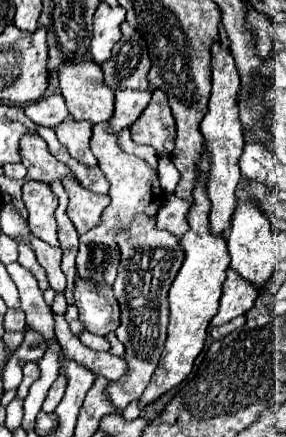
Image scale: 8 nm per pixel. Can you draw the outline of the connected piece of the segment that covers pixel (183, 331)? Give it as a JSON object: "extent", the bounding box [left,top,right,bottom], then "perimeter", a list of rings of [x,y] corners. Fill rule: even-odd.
{"extent":[138,155,230,409],"perimeter":[[[202,155],[200,165],[200,175],[198,183],[194,189],[194,203],[192,211],[188,211],[188,223],[190,229],[182,237],[182,247],[184,247],[184,263],[182,269],[178,271],[170,291],[168,291],[168,305],[170,305],[170,323],[168,323],[168,337],[166,337],[166,347],[160,355],[158,369],[154,371],[148,387],[144,389],[142,397],[138,399],[140,409],[146,409],[152,405],[156,399],[160,399],[166,391],[172,387],[180,385],[192,371],[196,357],[204,349],[206,343],[206,329],[212,317],[218,313],[218,301],[222,295],[222,283],[224,275],[230,263],[230,255],[226,249],[226,239],[224,237],[212,237],[208,229],[208,211],[210,211],[210,201],[206,199],[206,175],[208,175],[208,159]]]}

